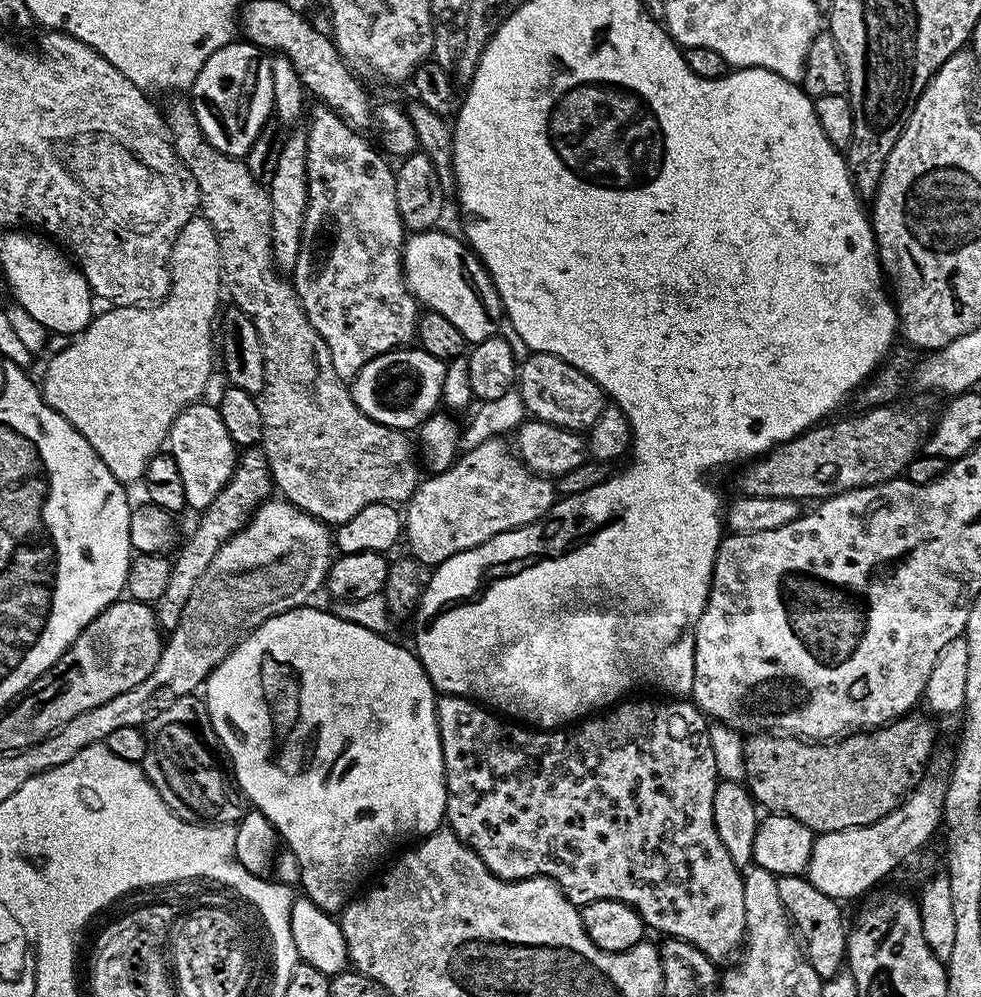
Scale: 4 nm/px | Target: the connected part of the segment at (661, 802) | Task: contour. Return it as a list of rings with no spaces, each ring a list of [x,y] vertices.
[[[441,695],[436,701],[436,721],[438,722],[438,734],[440,735],[442,758],[444,759],[444,781],[446,782],[446,790],[448,791],[446,810],[444,811],[447,827],[451,828],[452,833],[454,833],[463,844],[470,846],[470,850],[474,850],[474,854],[478,854],[478,858],[482,858],[482,862],[486,862],[488,869],[498,878],[502,878],[503,880],[528,880],[531,876],[546,876],[563,890],[564,897],[569,902],[577,906],[583,906],[590,902],[598,902],[599,900],[626,902],[644,919],[645,925],[647,925],[651,931],[653,928],[656,932],[665,932],[663,934],[665,937],[690,942],[694,946],[698,946],[698,950],[705,952],[713,962],[728,960],[732,955],[735,957],[737,953],[741,951],[742,945],[746,940],[746,898],[744,897],[744,877],[742,875],[742,869],[736,865],[734,858],[730,858],[730,854],[726,854],[726,846],[722,846],[722,838],[718,838],[718,830],[714,830],[714,790],[718,783],[718,777],[715,768],[714,751],[710,744],[710,734],[708,733],[708,727],[710,725],[709,717],[705,716],[704,713],[696,707],[695,703],[688,698],[664,699],[665,701],[632,699],[633,698],[625,699],[623,702],[609,707],[603,714],[596,714],[591,718],[581,719],[575,726],[565,726],[559,730],[533,730],[531,727],[521,726],[519,723],[509,722],[507,719],[501,718],[495,711],[481,706],[475,700],[469,700],[467,696]]]

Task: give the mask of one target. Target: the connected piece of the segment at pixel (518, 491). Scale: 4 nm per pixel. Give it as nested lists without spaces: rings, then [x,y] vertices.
[[[506,440],[482,442],[457,455],[445,472],[417,483],[402,512],[407,551],[417,564],[446,562],[446,558],[482,546],[498,534],[541,520],[552,509],[558,499],[555,483],[530,471]]]

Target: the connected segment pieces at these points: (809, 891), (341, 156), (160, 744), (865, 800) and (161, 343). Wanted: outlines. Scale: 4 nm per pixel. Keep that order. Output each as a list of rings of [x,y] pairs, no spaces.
[[[807,875],[778,876],[778,898],[782,898],[782,906],[788,912],[788,919],[792,921],[802,947],[808,957],[814,974],[820,976],[821,981],[829,980],[841,975],[846,964],[848,954],[849,929],[844,928],[844,912],[841,901],[830,898],[830,894],[822,894],[818,886],[808,881]]]
[[[322,103],[315,105],[316,109],[312,113],[307,113],[309,124],[306,127],[308,138],[308,153],[306,154],[306,170],[308,171],[308,205],[306,206],[306,222],[302,226],[302,246],[298,254],[296,267],[290,273],[291,283],[296,289],[296,297],[300,299],[302,310],[306,318],[310,318],[310,326],[322,334],[322,342],[330,350],[330,358],[334,362],[334,370],[340,375],[341,380],[351,382],[375,356],[381,356],[387,352],[393,352],[396,348],[411,345],[416,340],[416,322],[418,319],[418,301],[408,290],[408,284],[404,281],[404,241],[406,239],[406,229],[403,221],[400,220],[398,206],[395,200],[395,180],[396,173],[393,165],[387,164],[389,161],[383,155],[379,156],[366,141],[357,129],[351,128],[341,116],[332,108],[326,107]]]
[[[199,695],[180,696],[171,704],[164,705],[162,714],[148,721],[146,735],[148,745],[142,761],[143,770],[154,790],[158,790],[162,802],[166,802],[174,814],[192,824],[239,824],[246,813],[246,797],[240,791],[228,753],[220,745],[218,734],[210,722],[208,705]]]
[[[909,714],[907,716],[901,716],[899,720],[892,720],[882,728],[854,732],[851,736],[845,736],[831,742],[809,742],[794,736],[769,734],[767,732],[757,732],[749,735],[747,739],[743,741],[745,758],[744,780],[746,781],[746,787],[748,791],[751,792],[754,799],[756,799],[756,803],[761,809],[768,808],[764,810],[778,816],[794,818],[798,822],[802,822],[802,826],[806,826],[813,834],[861,828],[867,824],[878,822],[882,818],[886,818],[886,814],[890,814],[895,808],[900,807],[900,805],[919,788],[920,781],[925,779],[926,773],[929,771],[929,769],[927,770],[928,763],[931,762],[932,751],[936,748],[936,728],[927,720],[927,718],[929,719],[927,715],[924,715],[925,717],[916,715],[917,714]]]
[[[197,214],[190,218],[190,222],[186,222],[186,226],[182,226],[182,230],[177,232],[176,241],[172,247],[172,290],[164,297],[163,300],[153,303],[151,306],[112,306],[101,314],[93,315],[92,321],[83,332],[73,335],[70,346],[66,347],[63,352],[53,355],[50,362],[44,368],[44,384],[42,380],[42,395],[45,402],[53,408],[58,414],[62,414],[62,418],[66,418],[66,422],[70,422],[70,426],[74,426],[74,430],[78,430],[78,434],[82,434],[82,438],[86,438],[86,442],[90,442],[90,446],[98,454],[98,458],[102,458],[102,462],[106,462],[106,470],[110,470],[110,474],[114,474],[114,478],[118,483],[125,486],[131,486],[132,483],[143,481],[144,471],[150,462],[150,458],[154,458],[165,447],[168,431],[174,422],[174,418],[178,418],[178,414],[188,404],[197,403],[201,399],[200,396],[204,392],[204,387],[208,384],[208,379],[212,376],[212,356],[214,360],[214,325],[218,320],[218,313],[221,311],[220,292],[222,296],[222,277],[220,275],[220,247],[218,246],[218,238],[214,226],[210,226],[210,222],[202,214]]]

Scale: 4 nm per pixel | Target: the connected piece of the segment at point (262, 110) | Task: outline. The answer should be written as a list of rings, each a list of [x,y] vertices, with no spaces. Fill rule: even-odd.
[[[233,42],[210,54],[190,89],[192,109],[210,146],[237,158],[247,157],[254,138],[258,138],[262,126],[273,115],[273,98],[271,59],[255,44],[247,42]]]

